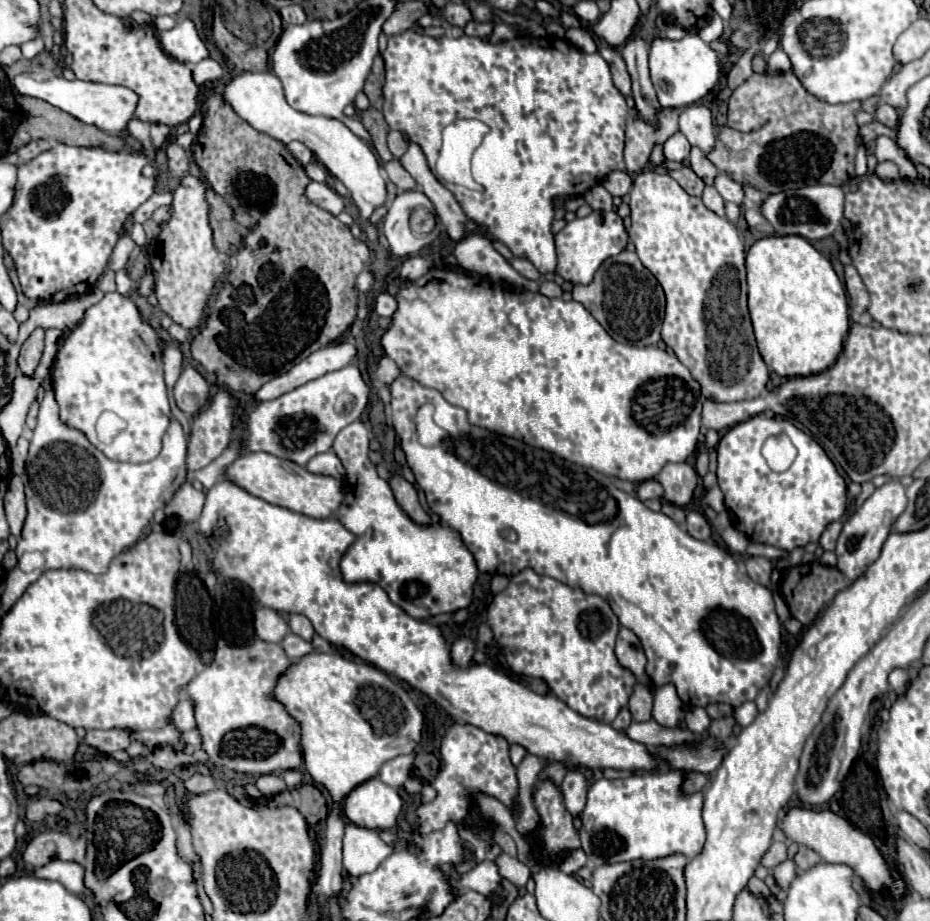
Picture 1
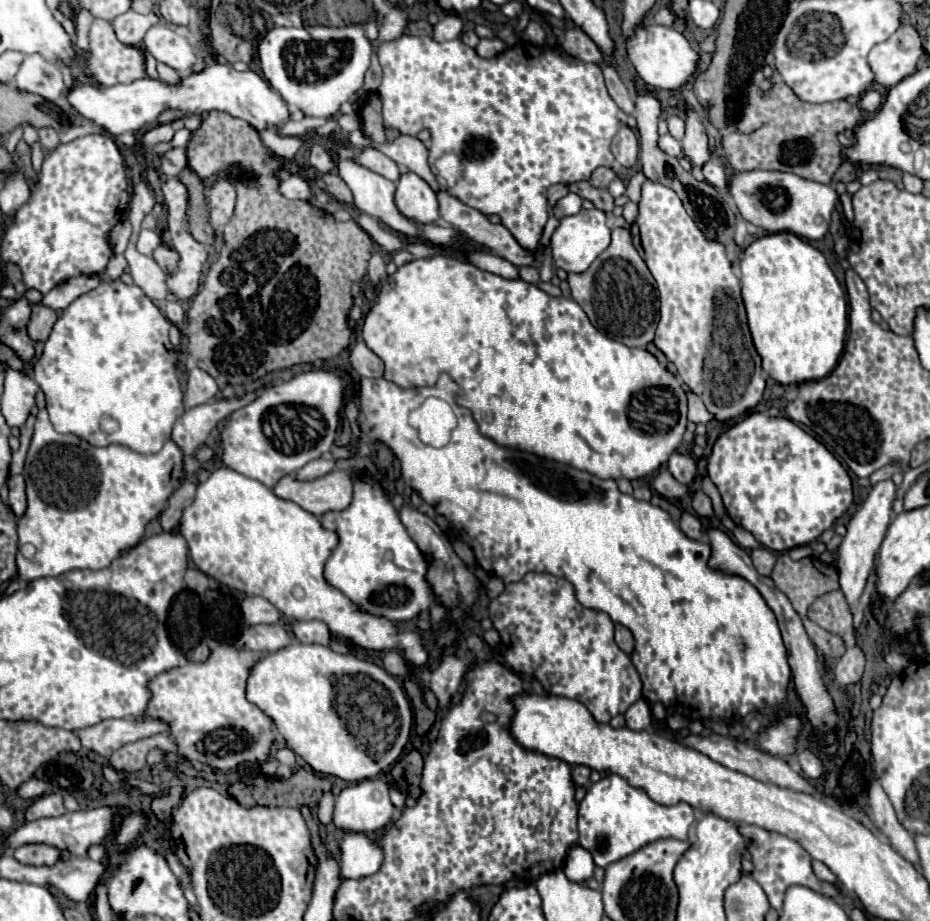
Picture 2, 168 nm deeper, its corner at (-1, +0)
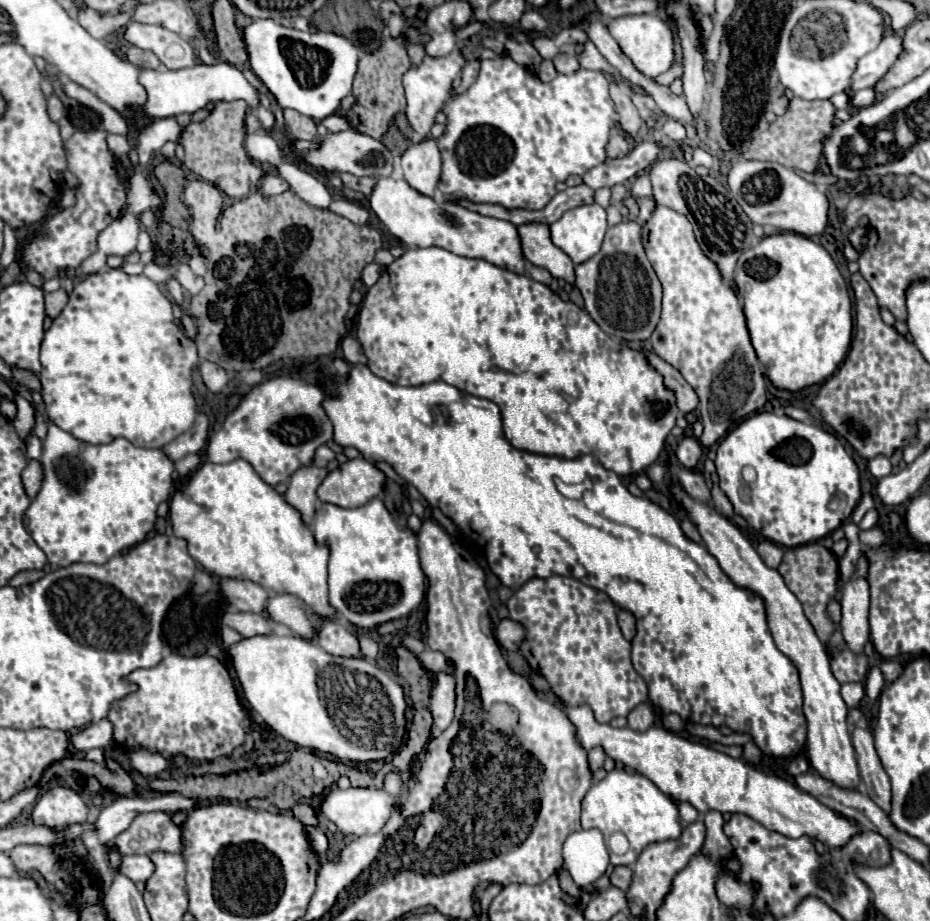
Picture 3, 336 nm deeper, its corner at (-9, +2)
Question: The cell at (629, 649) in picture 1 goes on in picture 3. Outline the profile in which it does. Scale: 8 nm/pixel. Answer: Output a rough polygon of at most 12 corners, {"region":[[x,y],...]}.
{"region":[[618,610],[618,624],[626,640],[636,634],[634,616]]}

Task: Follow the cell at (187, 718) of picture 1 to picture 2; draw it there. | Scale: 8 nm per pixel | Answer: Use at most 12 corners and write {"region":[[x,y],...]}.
{"region":[[152,716],[82,728],[82,746],[110,758],[124,744],[168,734]]}

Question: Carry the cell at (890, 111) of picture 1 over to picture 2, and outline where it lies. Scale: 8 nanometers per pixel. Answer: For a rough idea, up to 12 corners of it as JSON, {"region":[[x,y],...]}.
{"region":[[868,90],[860,104],[862,110],[876,114],[884,104],[884,96]]}

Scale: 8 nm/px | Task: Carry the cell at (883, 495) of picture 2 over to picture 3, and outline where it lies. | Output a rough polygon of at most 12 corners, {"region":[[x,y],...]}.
{"region":[[862,556],[842,594],[840,632],[854,654],[870,638],[866,582]]}

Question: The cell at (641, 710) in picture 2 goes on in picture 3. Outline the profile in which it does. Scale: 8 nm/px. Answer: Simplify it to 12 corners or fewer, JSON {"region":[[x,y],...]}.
{"region":[[638,704],[628,714],[628,728],[648,730],[654,714],[648,704]]}

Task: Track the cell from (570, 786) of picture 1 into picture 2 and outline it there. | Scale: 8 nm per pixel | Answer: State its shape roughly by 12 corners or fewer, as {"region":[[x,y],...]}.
{"region":[[588,766],[572,768],[574,786],[590,784],[590,768]]}

